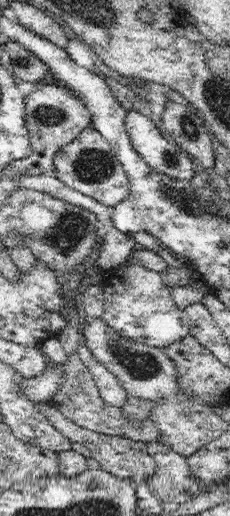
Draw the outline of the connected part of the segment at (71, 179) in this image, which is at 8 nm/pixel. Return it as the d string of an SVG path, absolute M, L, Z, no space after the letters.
M93 125L83 129L76 139L58 151L53 166L52 174L62 184L97 199L104 206L114 207L129 195L129 180L120 159Z

